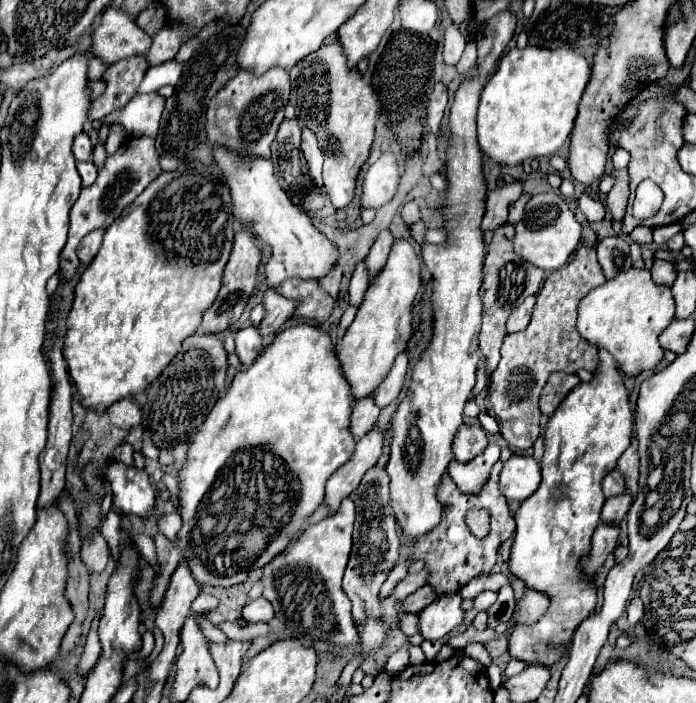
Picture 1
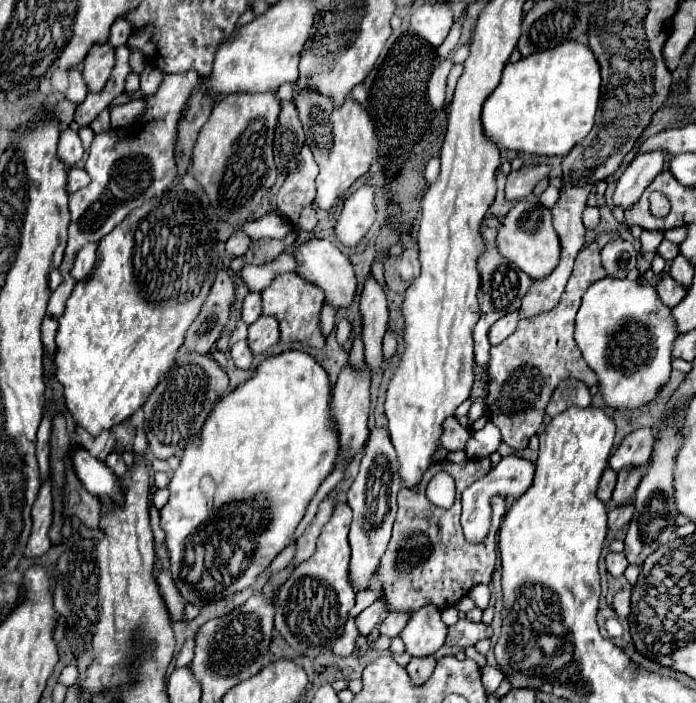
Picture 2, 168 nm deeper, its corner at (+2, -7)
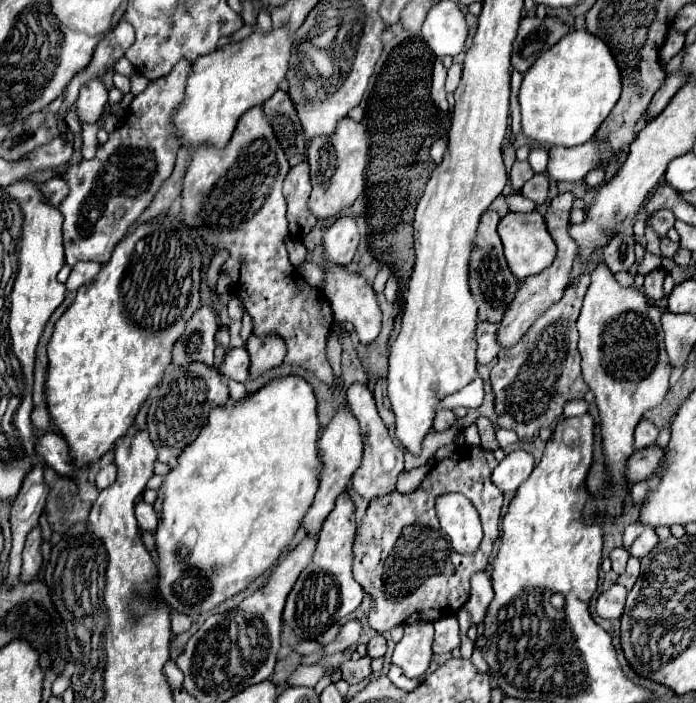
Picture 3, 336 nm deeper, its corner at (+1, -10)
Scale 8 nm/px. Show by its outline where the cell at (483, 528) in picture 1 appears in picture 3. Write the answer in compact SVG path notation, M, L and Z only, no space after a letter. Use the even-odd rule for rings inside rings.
M517 449L507 453L507 457L495 467L491 481L501 491L515 491L531 475L533 467L535 467L533 457L527 451Z

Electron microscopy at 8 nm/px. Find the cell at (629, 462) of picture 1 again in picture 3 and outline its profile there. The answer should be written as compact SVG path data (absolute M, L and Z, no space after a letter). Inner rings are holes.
M641 421L639 427L635 429L635 449L643 449L643 447L653 445L657 439L657 433L659 433L659 429L653 423Z

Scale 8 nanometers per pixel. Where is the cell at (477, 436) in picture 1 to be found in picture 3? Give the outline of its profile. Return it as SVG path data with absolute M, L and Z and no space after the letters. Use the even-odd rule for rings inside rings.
M439 411L437 413L437 417L435 417L435 425L433 425L433 429L435 431L445 431L445 429L449 429L453 423L455 423L455 413L453 411Z

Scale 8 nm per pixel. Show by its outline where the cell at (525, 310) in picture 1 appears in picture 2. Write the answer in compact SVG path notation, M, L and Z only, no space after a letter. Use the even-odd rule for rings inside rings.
M516 312L506 314L506 316L502 316L500 320L496 320L496 322L492 324L490 332L488 332L488 340L490 340L490 344L496 346L496 344L504 342L504 340L514 332L516 324L518 324L518 314L516 314Z

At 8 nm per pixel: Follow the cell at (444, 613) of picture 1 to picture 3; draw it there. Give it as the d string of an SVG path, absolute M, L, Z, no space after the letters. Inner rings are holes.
M419 621L405 627L403 639L393 651L393 663L399 665L407 677L423 677L433 657L433 623Z

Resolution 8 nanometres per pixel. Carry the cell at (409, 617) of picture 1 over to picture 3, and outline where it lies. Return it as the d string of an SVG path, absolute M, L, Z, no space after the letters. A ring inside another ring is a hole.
M365 655L359 661L345 661L341 663L341 675L347 683L357 683L371 675L371 657Z

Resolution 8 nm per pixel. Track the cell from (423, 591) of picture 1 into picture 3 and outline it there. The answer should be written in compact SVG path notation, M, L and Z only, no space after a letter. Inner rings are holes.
M377 633L377 635L369 641L369 645L367 645L367 655L375 659L375 657L383 657L383 655L385 655L385 651L387 651L385 637L383 637L381 633Z

